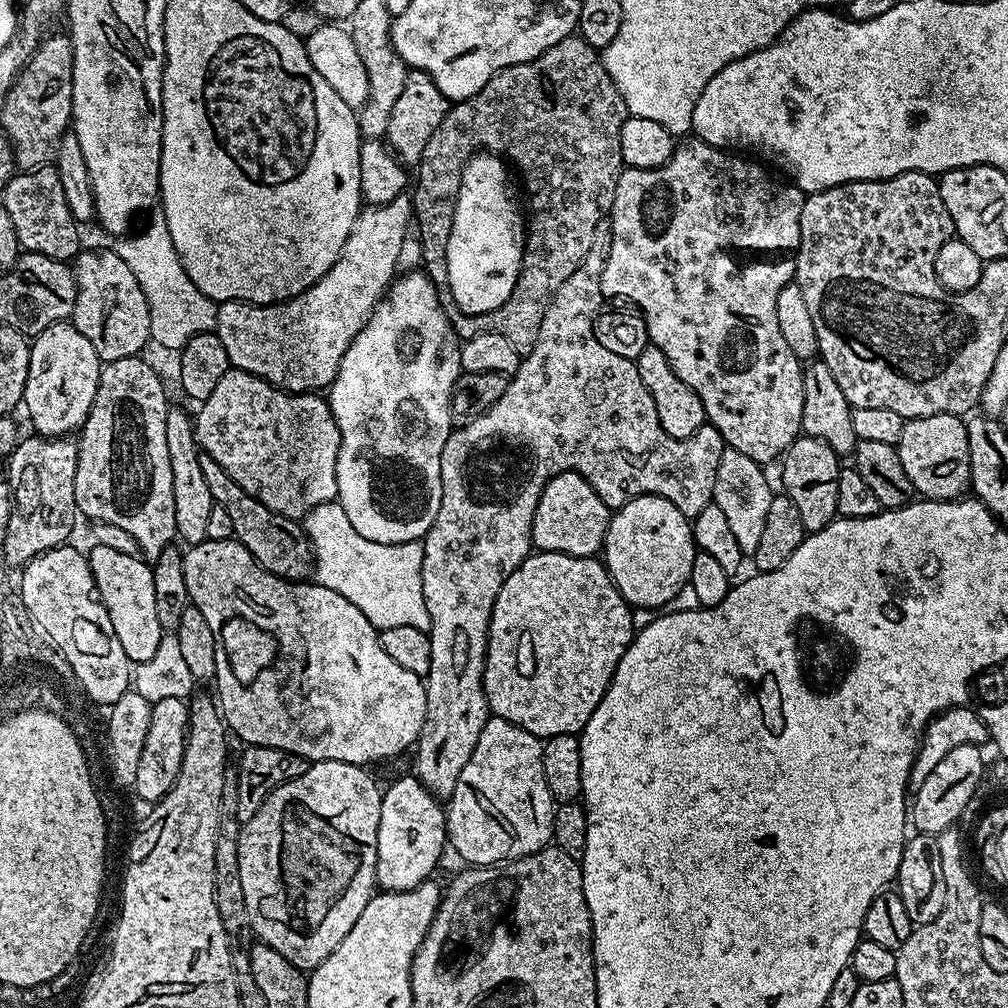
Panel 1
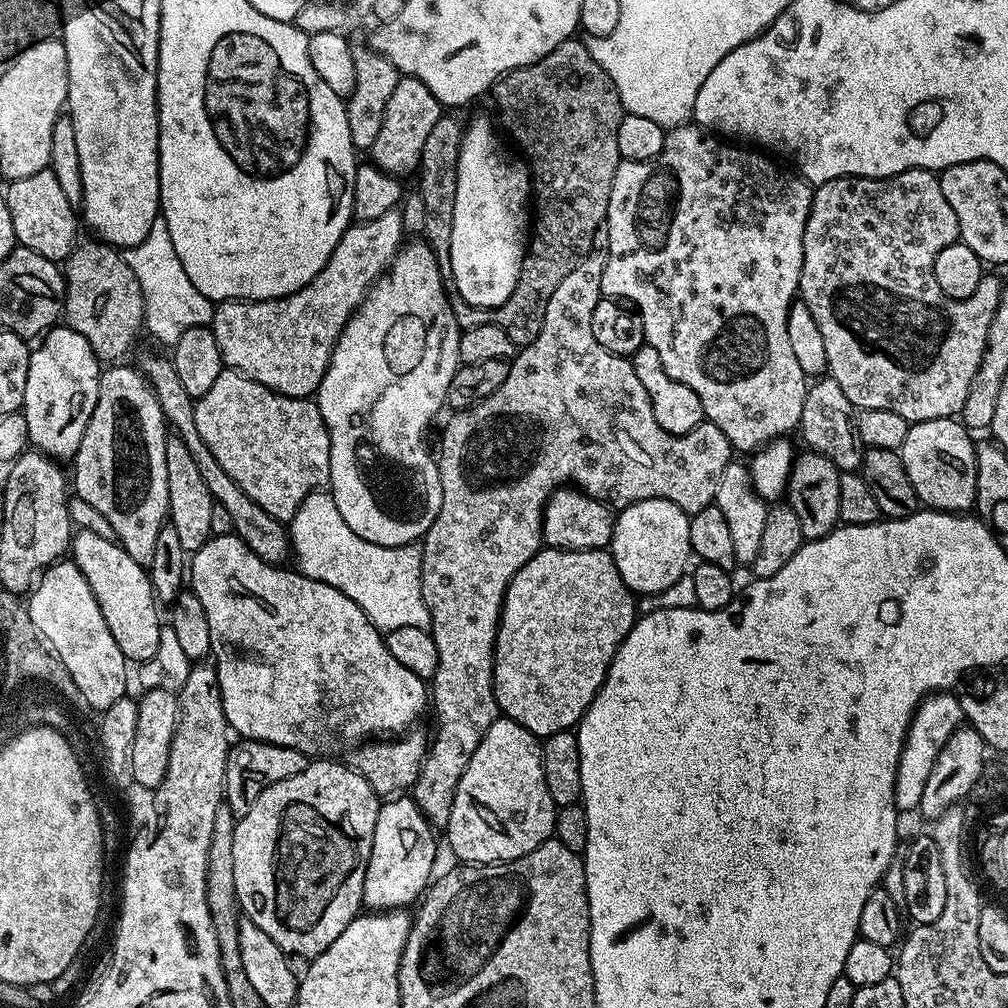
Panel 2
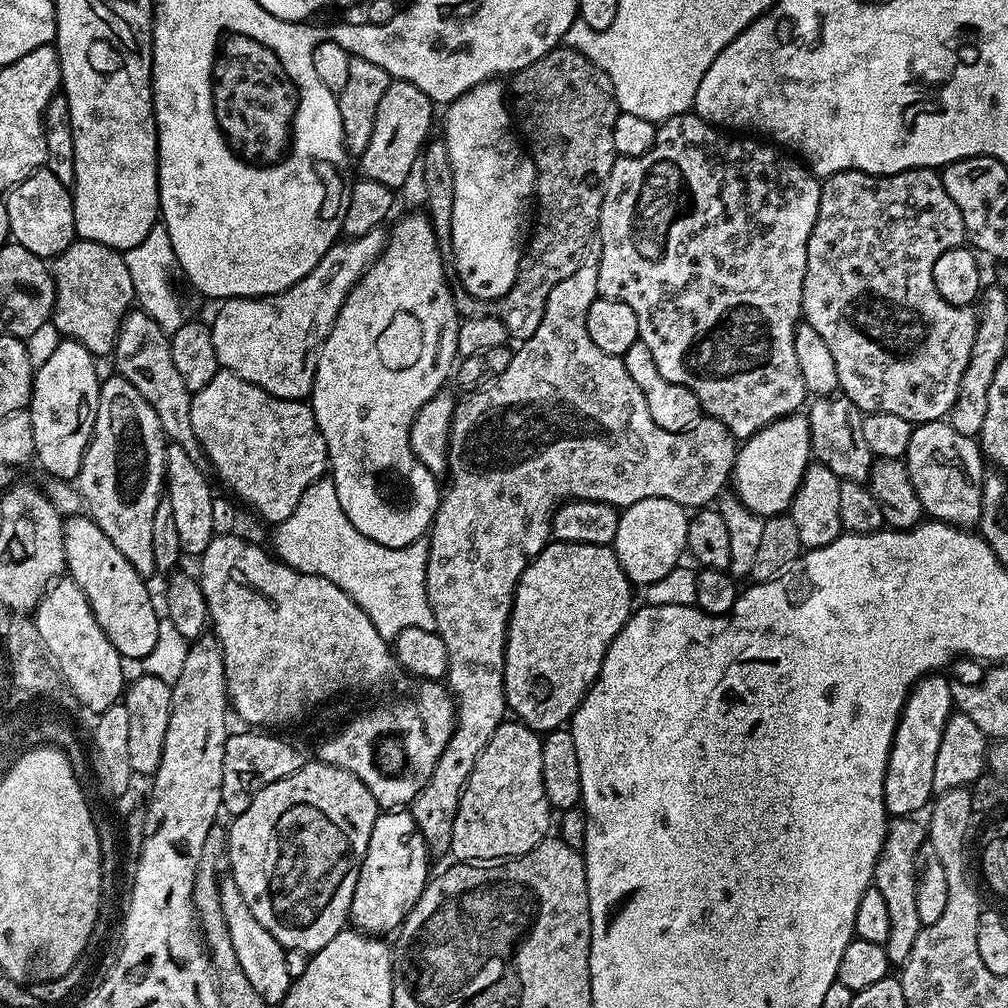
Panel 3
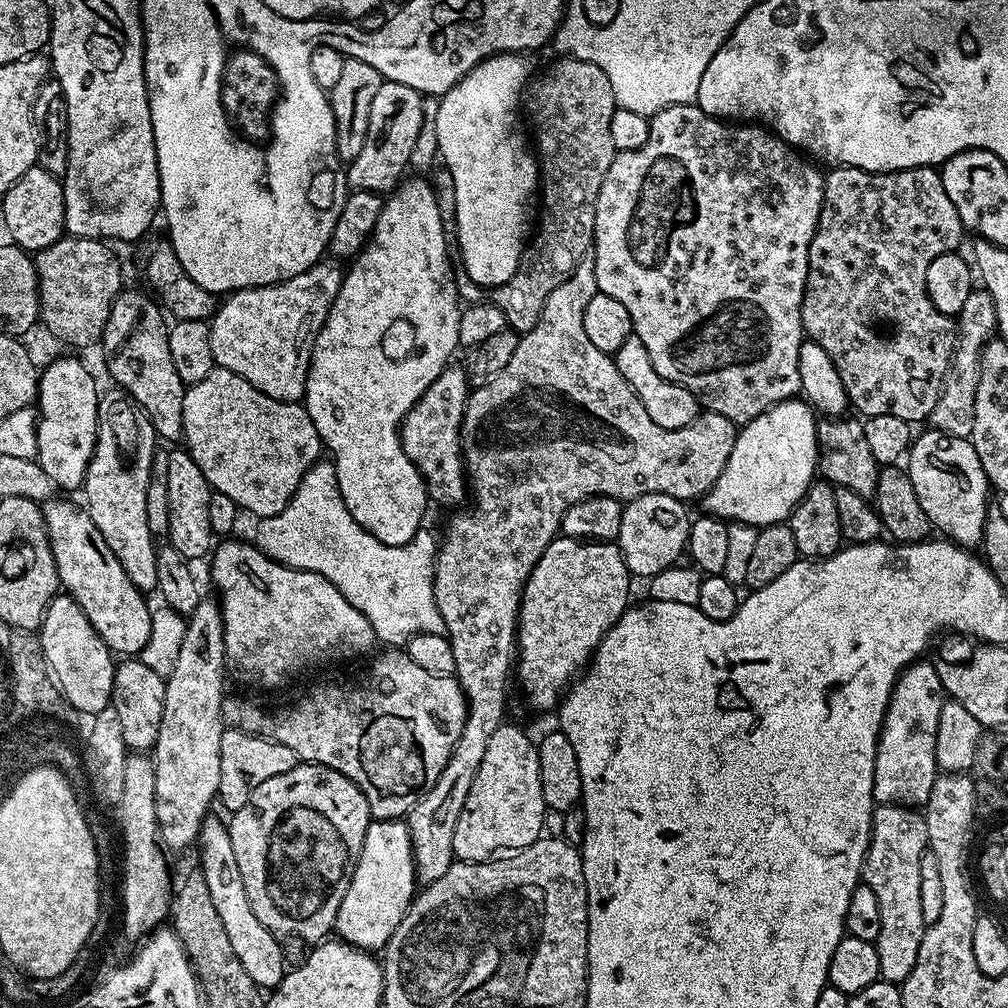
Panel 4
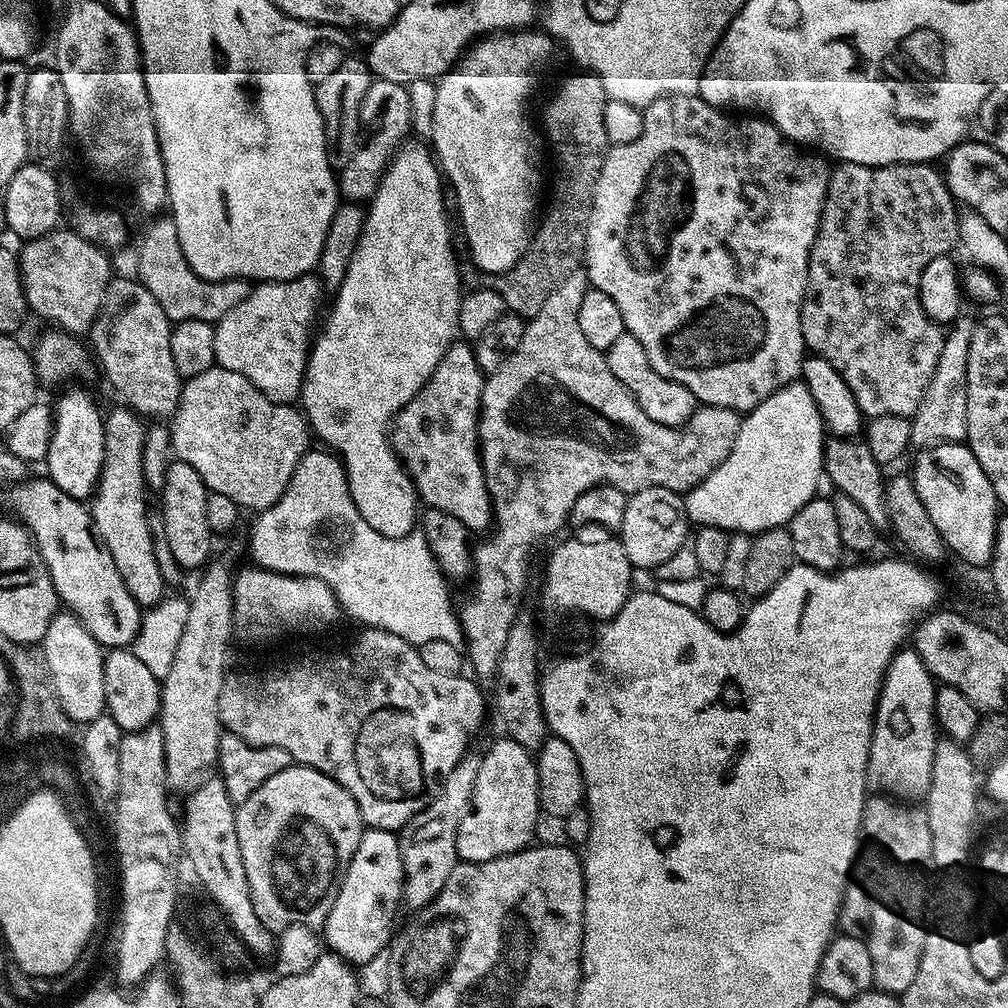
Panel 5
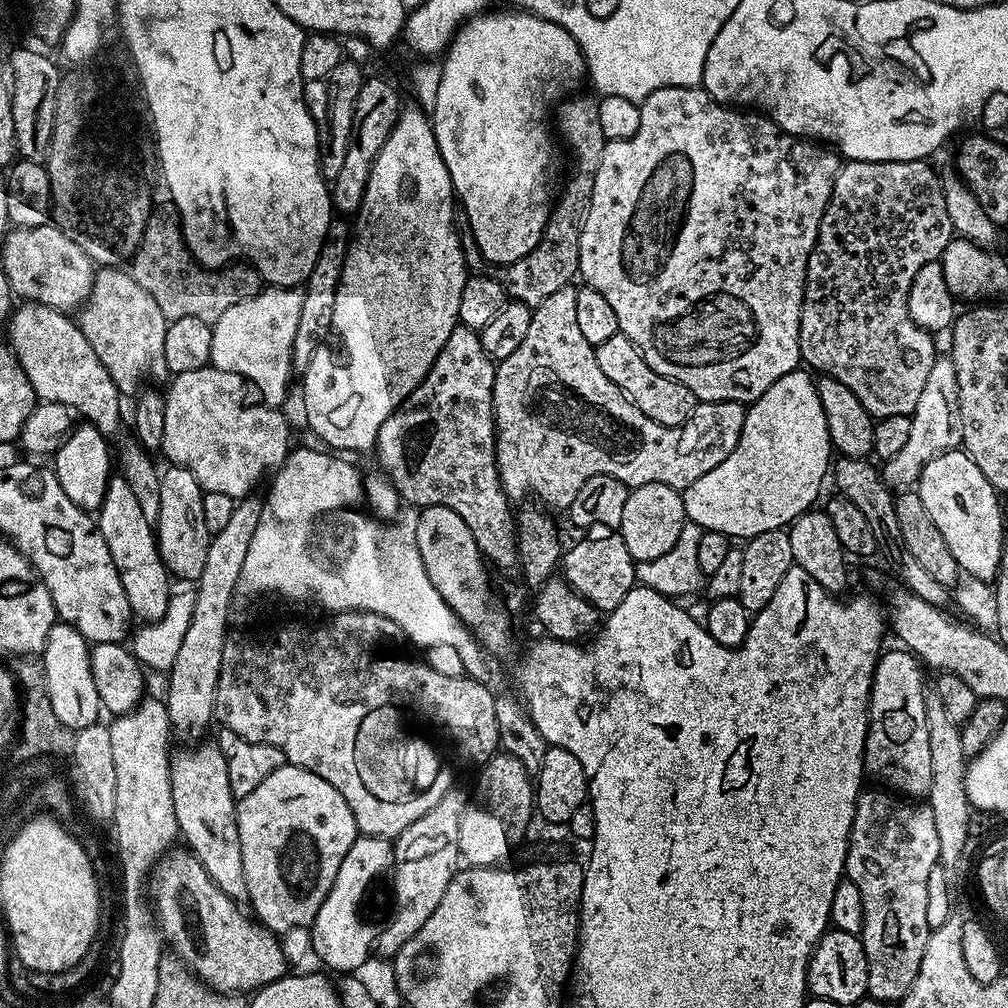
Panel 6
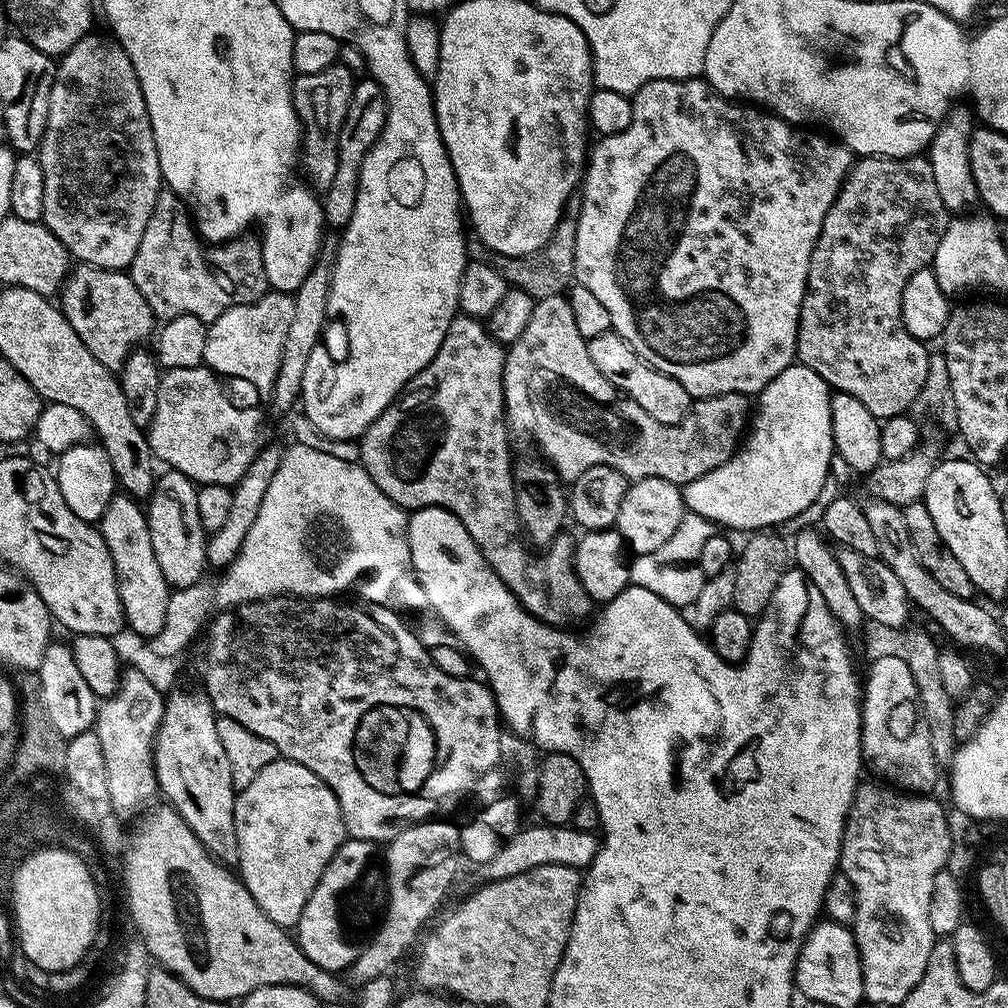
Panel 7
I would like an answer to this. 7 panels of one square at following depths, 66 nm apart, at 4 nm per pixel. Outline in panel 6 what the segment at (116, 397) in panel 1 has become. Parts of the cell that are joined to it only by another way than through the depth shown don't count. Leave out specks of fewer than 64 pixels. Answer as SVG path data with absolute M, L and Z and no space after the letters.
M119 474L108 481L104 501L98 509L98 527L110 558L114 558L114 570L122 578L122 590L126 590L126 602L130 602L133 617L140 622L160 620L168 605L170 573L160 557L154 528L146 524L133 491Z

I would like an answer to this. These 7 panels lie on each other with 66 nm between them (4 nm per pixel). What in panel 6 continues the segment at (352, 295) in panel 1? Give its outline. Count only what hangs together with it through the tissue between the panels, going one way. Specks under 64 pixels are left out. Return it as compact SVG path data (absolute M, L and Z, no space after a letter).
M268 286L242 302L234 302L234 306L212 324L211 367L238 374L251 387L253 384L260 391L259 399L269 408L283 405L288 396L288 383L294 377L292 351L303 297L299 287Z

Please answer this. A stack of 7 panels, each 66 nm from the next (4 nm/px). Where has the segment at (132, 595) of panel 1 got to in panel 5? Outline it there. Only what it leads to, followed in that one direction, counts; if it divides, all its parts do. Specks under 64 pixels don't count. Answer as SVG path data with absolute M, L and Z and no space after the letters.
M31 480L7 489L8 504L16 511L13 512L15 519L32 533L36 549L44 554L57 601L78 617L105 649L128 648L140 629L142 608L130 590L126 590L126 582L122 582L114 558L110 558L94 535L91 511L81 501L58 490L52 480Z

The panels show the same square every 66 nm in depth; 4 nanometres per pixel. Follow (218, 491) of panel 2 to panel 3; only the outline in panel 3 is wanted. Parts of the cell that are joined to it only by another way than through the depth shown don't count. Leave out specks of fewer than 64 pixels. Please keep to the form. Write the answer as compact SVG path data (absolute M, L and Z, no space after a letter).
M143 310L129 311L116 333L115 371L122 378L126 378L126 382L130 382L130 386L134 386L134 390L138 390L138 394L142 394L146 402L150 402L150 406L154 406L154 414L158 414L158 422L165 437L171 443L182 446L182 450L190 454L190 462L194 462L198 470L208 474L212 472L212 463L204 454L198 442L198 434L194 434L194 425L190 422L193 393L186 390L186 382L182 382L182 377L178 375L174 358L170 354L169 339L169 333L163 332L158 322L154 322L154 318L147 316Z

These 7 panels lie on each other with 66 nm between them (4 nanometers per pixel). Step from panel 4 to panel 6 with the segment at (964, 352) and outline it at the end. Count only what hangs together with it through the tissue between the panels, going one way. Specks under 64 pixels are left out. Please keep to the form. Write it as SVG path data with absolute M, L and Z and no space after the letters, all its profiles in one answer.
M937 355L930 374L926 377L926 386L918 397L918 406L914 406L910 422L910 434L914 439L906 442L898 454L883 461L882 475L893 493L899 494L915 489L920 483L920 475L928 462L947 452L957 451L964 443L962 434L962 414L958 406L958 374L951 355Z

